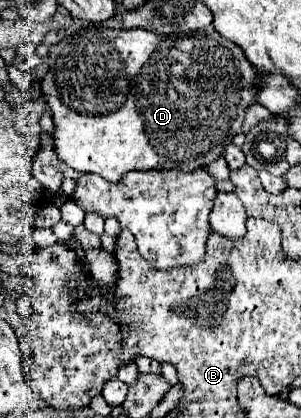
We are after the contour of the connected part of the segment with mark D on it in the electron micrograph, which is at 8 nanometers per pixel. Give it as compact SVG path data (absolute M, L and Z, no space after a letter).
M88 24L86 28L66 36L60 44L50 46L48 54L48 74L42 80L42 94L46 98L48 108L52 110L54 116L54 144L56 152L62 162L66 162L70 168L76 172L86 172L86 174L100 174L102 178L110 182L120 182L124 174L132 170L182 170L182 172L194 172L210 162L214 162L222 150L232 144L232 136L242 132L242 122L244 122L244 112L250 104L256 102L254 94L254 82L256 82L256 70L250 66L242 50L222 38L212 26L210 30L200 30L200 32L190 32L190 34L150 34L148 30L112 30L104 24Z

